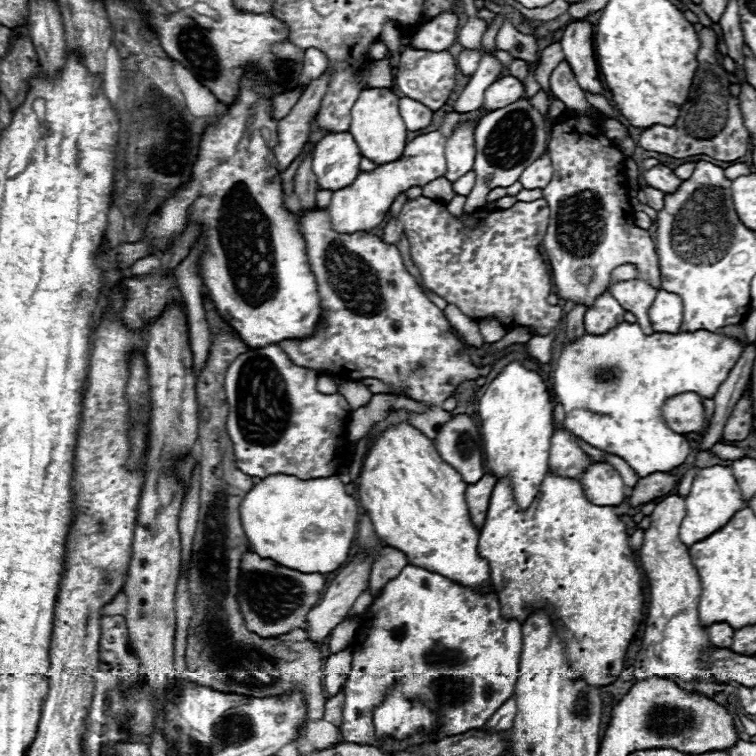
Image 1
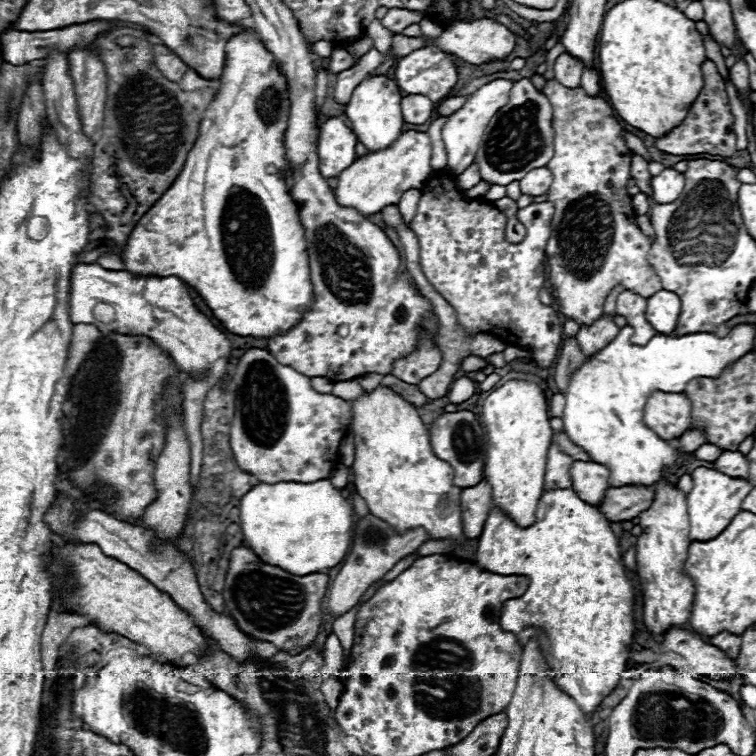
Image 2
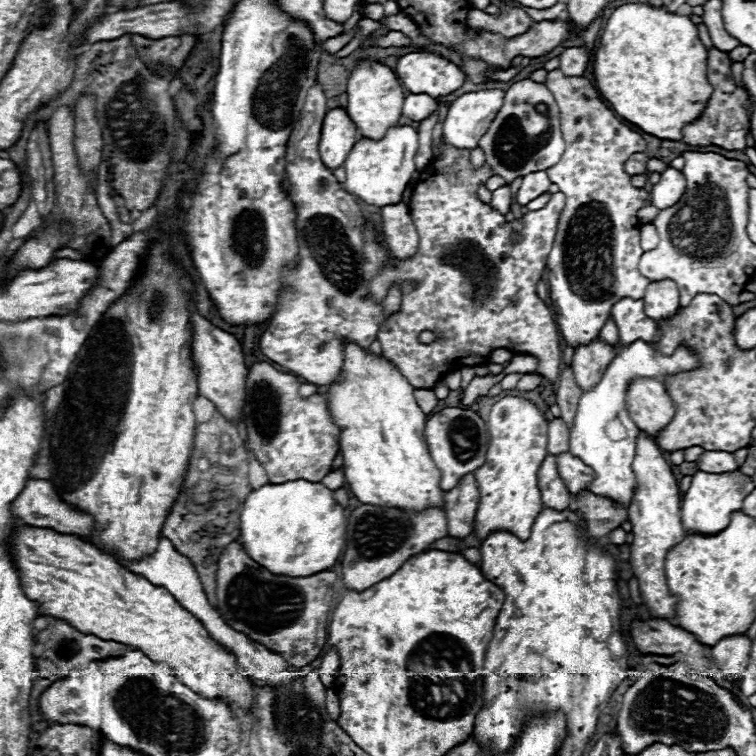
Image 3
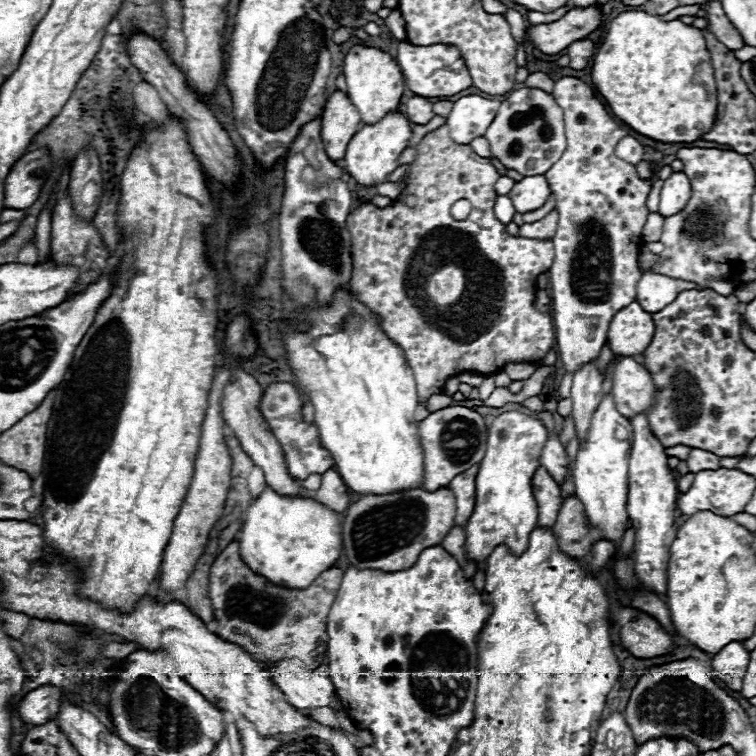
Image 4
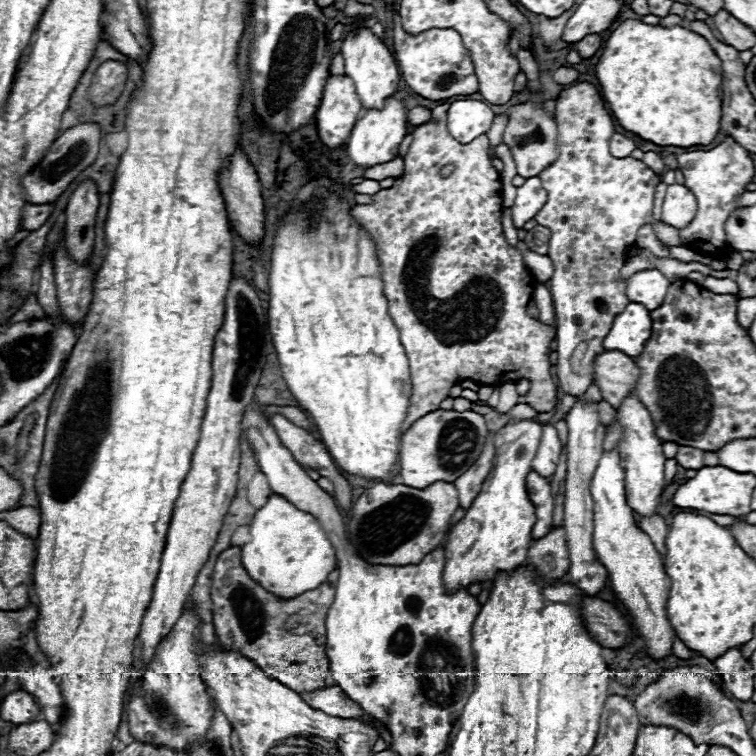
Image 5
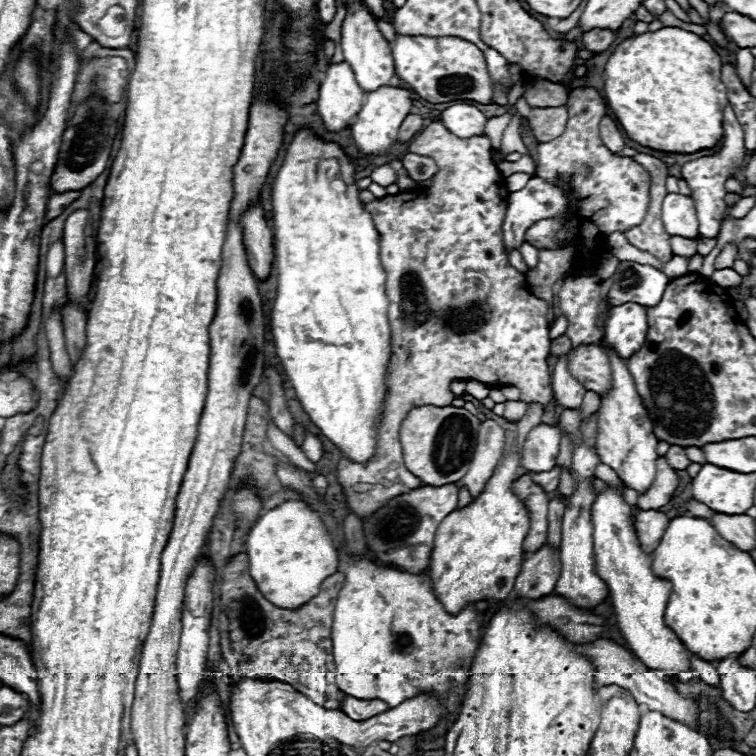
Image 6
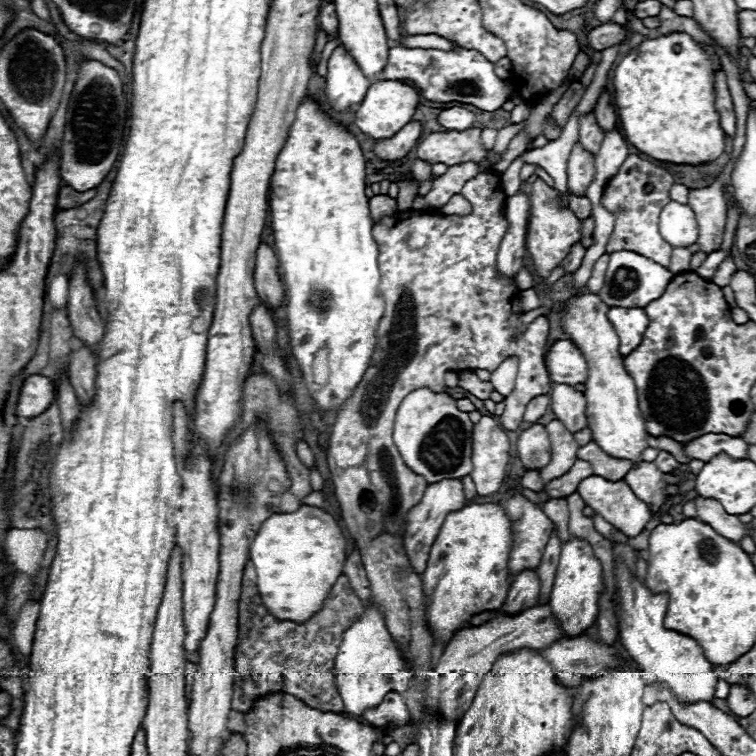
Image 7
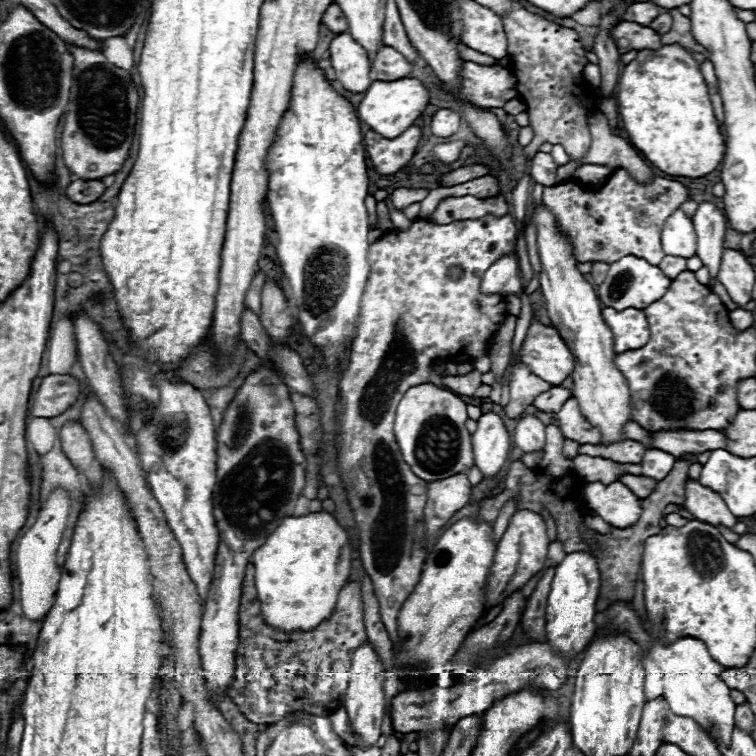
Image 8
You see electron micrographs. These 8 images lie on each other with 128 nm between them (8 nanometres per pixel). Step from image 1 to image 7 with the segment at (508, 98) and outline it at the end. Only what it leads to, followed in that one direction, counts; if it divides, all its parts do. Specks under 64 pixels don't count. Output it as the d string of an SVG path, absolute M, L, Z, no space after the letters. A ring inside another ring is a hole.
M460 106L442 110L438 116L438 122L446 128L446 130L456 130L456 132L464 132L468 128L474 126L476 122L476 114L472 114L470 110L464 110Z

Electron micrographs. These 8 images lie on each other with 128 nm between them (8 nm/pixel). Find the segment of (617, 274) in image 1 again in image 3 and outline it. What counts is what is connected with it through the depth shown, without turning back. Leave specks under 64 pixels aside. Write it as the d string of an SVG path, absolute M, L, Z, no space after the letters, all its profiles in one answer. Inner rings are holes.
M612 316L606 320L604 328L600 330L600 336L602 336L602 340L606 340L606 342L610 342L610 344L616 344L616 342L618 342L618 328L616 328Z

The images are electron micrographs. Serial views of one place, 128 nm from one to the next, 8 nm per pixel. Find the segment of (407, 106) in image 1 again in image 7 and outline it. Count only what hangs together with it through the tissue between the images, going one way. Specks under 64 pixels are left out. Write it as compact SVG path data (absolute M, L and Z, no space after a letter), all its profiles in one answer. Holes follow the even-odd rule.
M412 120L398 134L394 134L392 138L378 140L374 144L374 152L382 160L400 160L400 158L404 158L416 146L420 134L422 134L422 124Z

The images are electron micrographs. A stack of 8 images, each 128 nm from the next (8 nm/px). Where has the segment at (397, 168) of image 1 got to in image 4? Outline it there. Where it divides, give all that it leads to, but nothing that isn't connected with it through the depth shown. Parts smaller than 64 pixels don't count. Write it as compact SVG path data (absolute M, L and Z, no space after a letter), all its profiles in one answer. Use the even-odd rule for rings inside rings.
M392 112L384 116L380 122L372 126L362 126L354 138L350 140L350 146L346 148L344 156L344 170L364 188L374 188L376 184L382 184L388 174L392 174L398 168L400 154L408 148L408 140L412 138L412 128L406 116L400 112Z

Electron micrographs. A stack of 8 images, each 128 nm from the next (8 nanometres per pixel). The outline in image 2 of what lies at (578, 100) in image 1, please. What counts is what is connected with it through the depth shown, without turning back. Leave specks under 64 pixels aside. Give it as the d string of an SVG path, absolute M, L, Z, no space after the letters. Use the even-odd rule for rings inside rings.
M560 54L554 60L554 78L566 88L578 88L582 78L582 62L570 54Z

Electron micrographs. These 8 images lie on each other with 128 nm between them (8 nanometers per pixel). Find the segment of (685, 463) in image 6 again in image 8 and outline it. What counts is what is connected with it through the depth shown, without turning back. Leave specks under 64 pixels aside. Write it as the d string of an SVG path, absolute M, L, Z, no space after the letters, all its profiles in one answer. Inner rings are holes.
M658 448L646 450L646 456L640 462L642 464L642 476L662 480L662 478L668 476L674 462L676 462L676 458L672 454L668 454L668 452L664 452L664 450L658 450Z

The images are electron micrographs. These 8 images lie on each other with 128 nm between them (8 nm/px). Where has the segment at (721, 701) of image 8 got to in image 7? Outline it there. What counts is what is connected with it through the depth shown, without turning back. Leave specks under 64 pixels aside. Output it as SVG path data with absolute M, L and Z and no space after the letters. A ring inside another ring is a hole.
M618 562L614 564L614 580L616 580L616 614L620 620L620 642L626 648L632 662L638 666L642 678L650 682L666 682L668 688L680 698L688 702L710 702L714 698L716 674L712 672L712 664L704 658L702 648L674 630L664 628L664 616L668 610L668 594L654 594L650 588L630 574L628 566Z

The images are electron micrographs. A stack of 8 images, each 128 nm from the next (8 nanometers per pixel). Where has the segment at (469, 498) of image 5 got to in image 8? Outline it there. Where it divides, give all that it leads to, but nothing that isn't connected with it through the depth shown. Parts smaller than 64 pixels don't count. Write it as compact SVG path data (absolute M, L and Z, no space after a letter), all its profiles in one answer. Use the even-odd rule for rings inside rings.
M484 414L478 420L478 430L472 434L474 464L482 472L484 478L496 478L496 474L504 468L504 462L510 454L510 434L498 414Z

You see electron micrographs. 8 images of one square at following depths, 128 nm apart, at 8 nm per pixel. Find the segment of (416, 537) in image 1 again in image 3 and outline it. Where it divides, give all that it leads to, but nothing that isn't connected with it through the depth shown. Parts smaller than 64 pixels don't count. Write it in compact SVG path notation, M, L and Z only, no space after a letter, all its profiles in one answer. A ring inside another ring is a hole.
M350 344L346 346L346 360L344 360L344 378L336 384L324 386L322 392L328 394L330 412L334 416L334 424L340 428L340 452L344 458L342 470L346 484L354 492L354 496L362 504L370 506L398 506L398 510L426 510L430 506L444 508L444 490L440 490L440 470L434 466L430 458L424 424L426 414L414 400L414 388L408 380L392 368L390 362L384 358L376 358L370 352L364 352L360 346Z

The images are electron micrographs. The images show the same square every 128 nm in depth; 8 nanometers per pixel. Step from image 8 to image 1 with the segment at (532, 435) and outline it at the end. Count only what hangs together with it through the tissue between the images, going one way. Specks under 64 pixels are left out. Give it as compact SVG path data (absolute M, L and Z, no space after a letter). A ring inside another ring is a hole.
M608 462L592 464L584 474L580 474L580 480L588 500L598 506L618 506L628 492L618 470L614 470Z

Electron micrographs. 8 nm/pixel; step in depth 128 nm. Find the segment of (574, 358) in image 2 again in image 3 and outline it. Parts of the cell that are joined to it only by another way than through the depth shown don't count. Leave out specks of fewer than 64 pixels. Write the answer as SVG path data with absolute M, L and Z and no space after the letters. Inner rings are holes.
M562 366L560 376L558 376L558 384L556 384L556 404L562 410L562 420L572 428L574 422L574 414L576 414L576 404L580 398L580 386L576 384L574 372L570 366Z

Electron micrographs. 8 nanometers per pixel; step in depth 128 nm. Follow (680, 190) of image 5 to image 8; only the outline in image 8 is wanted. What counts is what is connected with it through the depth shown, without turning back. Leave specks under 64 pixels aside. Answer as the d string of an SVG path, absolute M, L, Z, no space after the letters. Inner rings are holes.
M676 210L666 218L666 226L662 228L662 248L670 256L690 258L696 254L696 234L692 220L684 214L684 210Z

